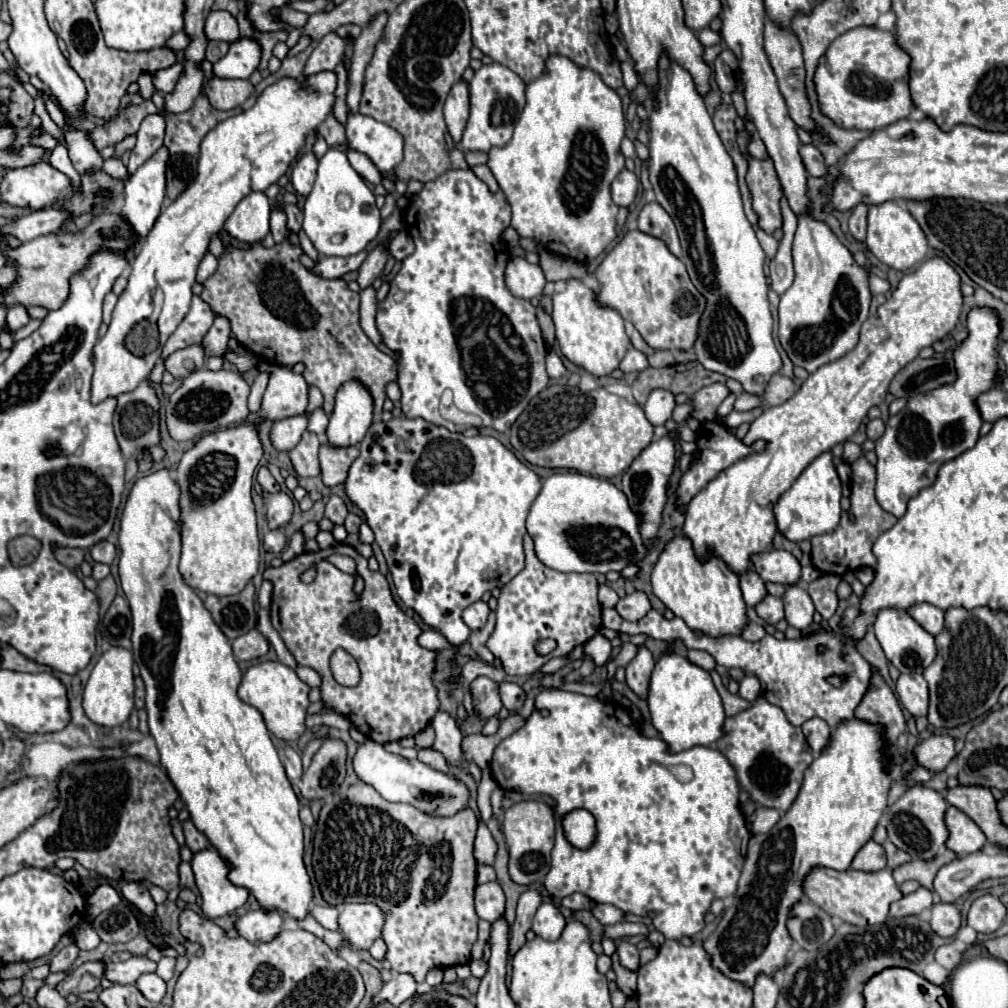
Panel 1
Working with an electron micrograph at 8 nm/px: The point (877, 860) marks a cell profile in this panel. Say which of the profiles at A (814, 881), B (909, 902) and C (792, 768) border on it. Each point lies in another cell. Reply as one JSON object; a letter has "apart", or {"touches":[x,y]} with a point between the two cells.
{"A":{"touches":[867,871]},"B":"apart","C":"apart"}

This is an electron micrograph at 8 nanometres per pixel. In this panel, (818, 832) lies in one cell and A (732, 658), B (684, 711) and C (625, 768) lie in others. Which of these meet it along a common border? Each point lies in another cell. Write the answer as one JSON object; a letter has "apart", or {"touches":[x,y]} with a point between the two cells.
{"A":{"touches":[842,721]},"B":"apart","C":{"touches":[741,869]}}

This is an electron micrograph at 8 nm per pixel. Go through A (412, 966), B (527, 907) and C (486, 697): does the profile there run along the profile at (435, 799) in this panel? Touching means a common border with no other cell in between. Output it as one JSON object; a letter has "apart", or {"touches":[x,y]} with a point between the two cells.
{"A":{"touches":[408,803]},"B":"apart","C":"apart"}

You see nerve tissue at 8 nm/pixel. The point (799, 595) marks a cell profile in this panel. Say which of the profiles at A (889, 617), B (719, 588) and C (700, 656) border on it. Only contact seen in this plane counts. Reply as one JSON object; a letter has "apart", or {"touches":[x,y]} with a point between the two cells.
{"A":"apart","B":"apart","C":"apart"}

